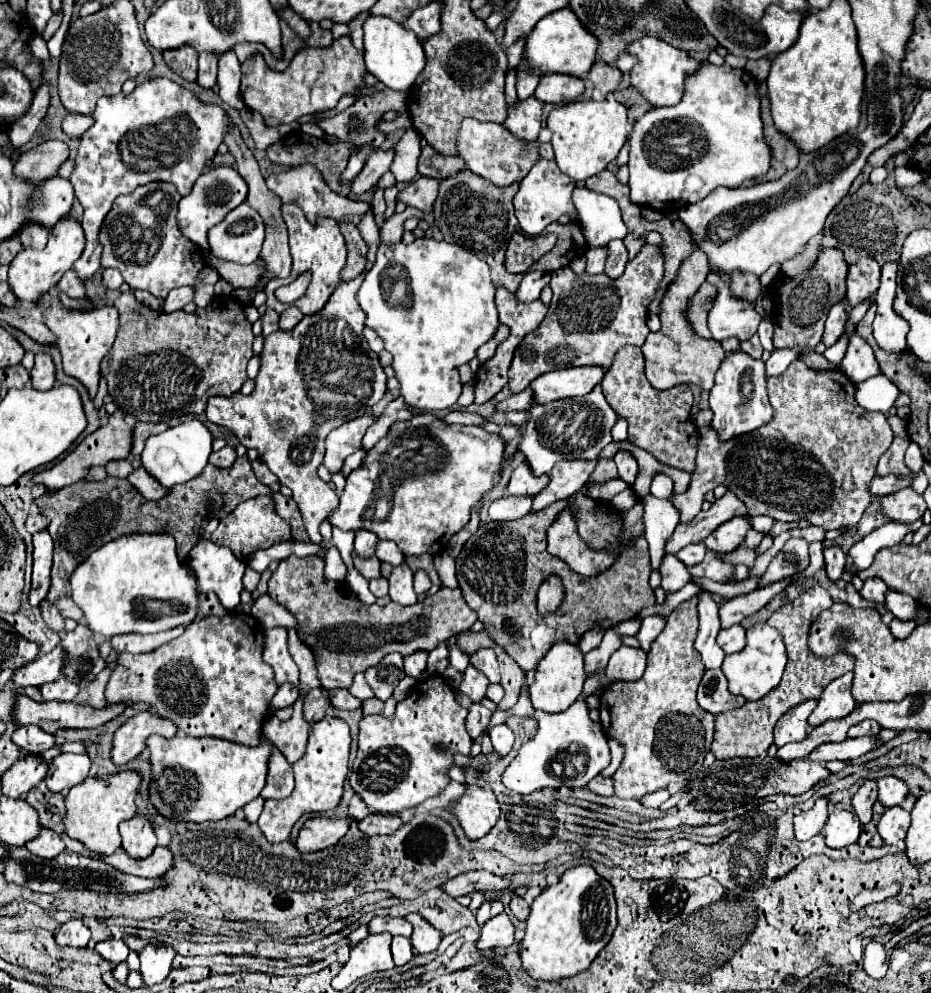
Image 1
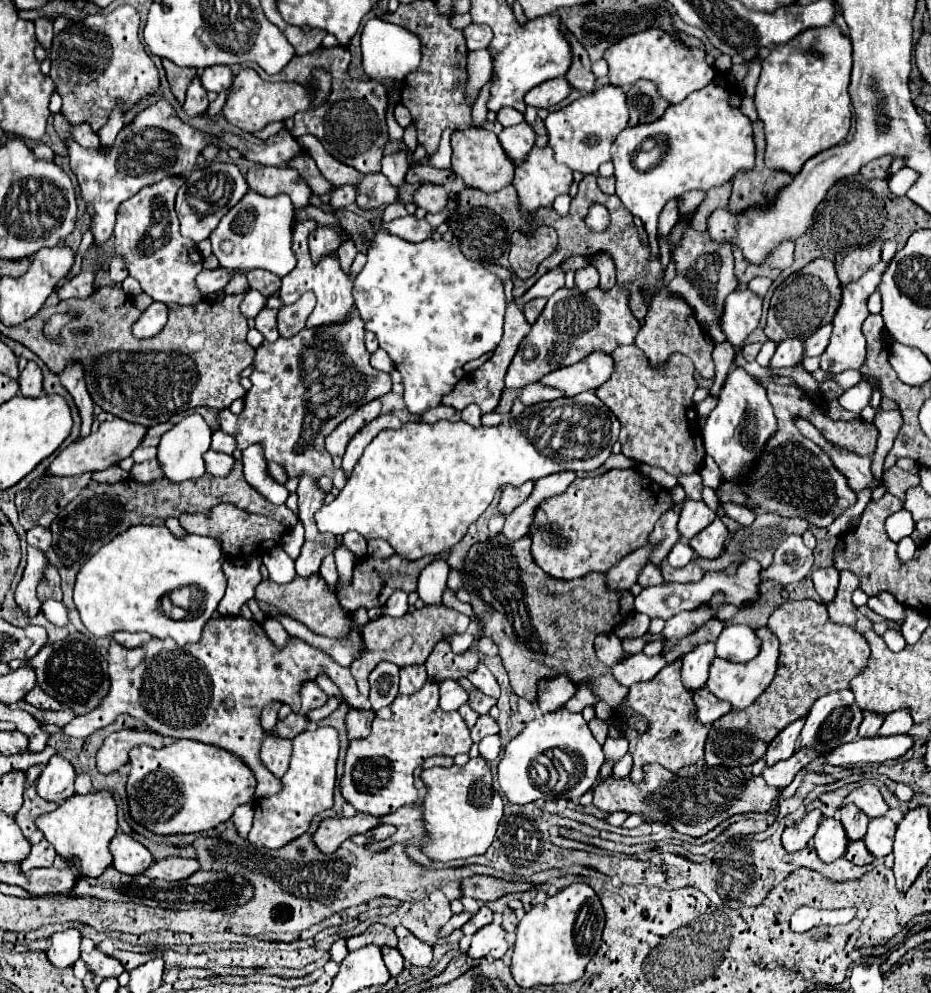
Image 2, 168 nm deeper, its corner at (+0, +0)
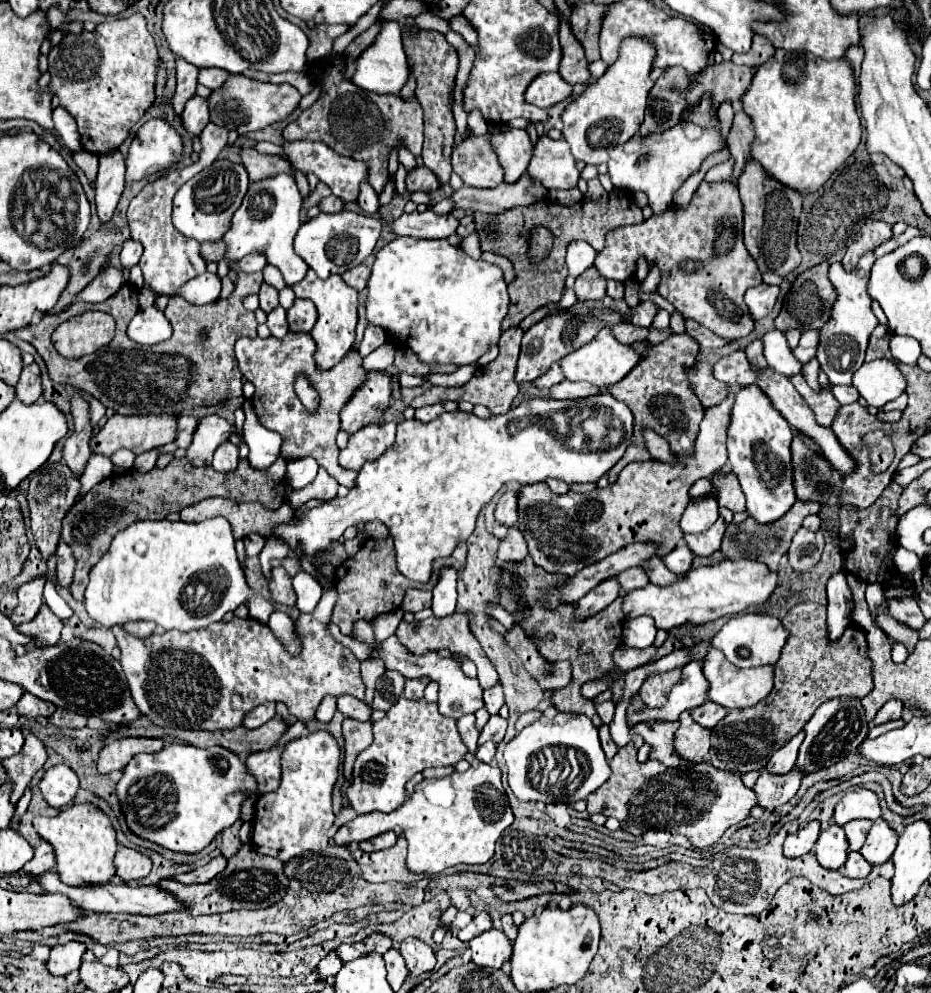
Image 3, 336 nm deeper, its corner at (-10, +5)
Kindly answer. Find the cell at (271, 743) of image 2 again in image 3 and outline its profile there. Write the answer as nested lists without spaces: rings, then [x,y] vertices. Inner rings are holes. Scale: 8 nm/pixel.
[[[269,748],[263,752],[253,752],[247,756],[247,772],[257,782],[257,792],[267,794],[279,788],[281,780],[281,752],[283,748]]]

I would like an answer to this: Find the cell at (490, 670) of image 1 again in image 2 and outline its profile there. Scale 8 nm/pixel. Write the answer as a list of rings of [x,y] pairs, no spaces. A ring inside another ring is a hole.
[[[479,663],[479,665],[467,675],[467,679],[469,679],[481,693],[485,693],[485,695],[497,699],[497,695],[499,695],[501,689],[499,689],[497,679],[495,679],[493,673],[489,671],[489,667],[485,667],[483,663]]]

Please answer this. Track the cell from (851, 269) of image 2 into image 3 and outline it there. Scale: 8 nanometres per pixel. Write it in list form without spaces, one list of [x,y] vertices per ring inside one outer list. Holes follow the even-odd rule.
[[[867,220],[867,224],[861,226],[859,234],[853,238],[853,242],[847,248],[847,254],[843,258],[843,268],[851,270],[855,268],[857,260],[867,252],[873,250],[877,244],[885,242],[891,238],[891,226],[887,222],[879,222],[879,220]]]

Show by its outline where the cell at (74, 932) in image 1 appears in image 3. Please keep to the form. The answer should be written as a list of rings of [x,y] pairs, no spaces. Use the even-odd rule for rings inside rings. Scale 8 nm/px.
[[[67,942],[63,946],[55,946],[51,948],[45,968],[53,976],[67,976],[69,972],[79,968],[83,952],[85,952],[85,946],[81,942]]]

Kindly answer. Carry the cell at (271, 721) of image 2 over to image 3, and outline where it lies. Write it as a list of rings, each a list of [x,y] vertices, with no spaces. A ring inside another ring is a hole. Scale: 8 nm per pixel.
[[[265,702],[265,704],[257,706],[255,710],[251,710],[251,714],[247,714],[247,718],[243,718],[241,726],[243,728],[259,728],[267,720],[271,720],[273,716],[275,716],[275,704],[273,702]]]

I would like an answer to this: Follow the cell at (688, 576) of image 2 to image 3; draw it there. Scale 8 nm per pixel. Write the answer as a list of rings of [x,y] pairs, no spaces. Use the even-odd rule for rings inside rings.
[[[655,556],[655,558],[647,558],[647,562],[643,562],[641,568],[643,568],[645,574],[649,576],[649,582],[655,584],[655,586],[667,586],[667,584],[671,584],[671,582],[675,582],[675,580],[681,578],[681,576],[669,572],[669,570],[663,566],[663,560],[657,558],[657,556]]]

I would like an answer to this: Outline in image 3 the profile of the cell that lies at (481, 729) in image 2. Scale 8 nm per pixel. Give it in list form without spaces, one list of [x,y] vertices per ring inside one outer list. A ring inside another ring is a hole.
[[[491,716],[489,722],[485,724],[485,728],[479,734],[479,746],[485,744],[485,742],[499,744],[505,736],[505,730],[507,730],[507,720],[501,718],[501,716]]]

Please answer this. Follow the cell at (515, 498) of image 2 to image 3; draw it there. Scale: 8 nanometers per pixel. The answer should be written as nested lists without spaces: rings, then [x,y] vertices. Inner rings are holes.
[[[507,490],[499,498],[495,506],[495,520],[507,528],[517,524],[517,492],[515,490]]]

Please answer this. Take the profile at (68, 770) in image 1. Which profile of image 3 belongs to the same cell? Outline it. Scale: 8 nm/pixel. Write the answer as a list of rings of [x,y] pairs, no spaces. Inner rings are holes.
[[[63,764],[49,768],[39,782],[39,790],[45,802],[53,808],[61,808],[63,804],[69,804],[77,788],[79,788],[77,774],[69,766],[63,766]]]

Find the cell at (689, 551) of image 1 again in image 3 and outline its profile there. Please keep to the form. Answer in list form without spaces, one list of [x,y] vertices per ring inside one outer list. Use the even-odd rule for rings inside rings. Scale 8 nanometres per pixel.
[[[679,544],[675,550],[671,550],[671,554],[667,554],[663,558],[665,566],[675,572],[675,574],[685,574],[689,568],[691,568],[691,562],[693,562],[693,554],[691,550],[685,546],[685,544]]]

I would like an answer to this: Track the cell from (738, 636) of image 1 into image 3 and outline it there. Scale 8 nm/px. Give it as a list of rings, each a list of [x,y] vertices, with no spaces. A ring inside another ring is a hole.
[[[739,614],[733,616],[711,640],[715,648],[719,648],[731,664],[737,668],[755,668],[765,664],[775,664],[779,660],[781,648],[787,642],[787,628],[781,624],[779,618],[769,614]]]

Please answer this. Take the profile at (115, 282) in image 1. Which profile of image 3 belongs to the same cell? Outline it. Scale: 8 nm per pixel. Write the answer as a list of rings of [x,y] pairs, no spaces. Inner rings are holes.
[[[127,240],[127,242],[123,244],[123,250],[121,250],[121,264],[123,264],[123,268],[129,270],[133,264],[137,264],[139,258],[141,258],[141,252],[143,252],[141,242]]]

